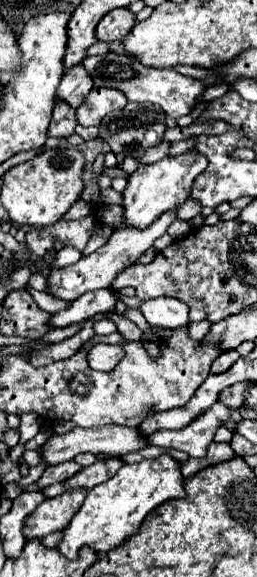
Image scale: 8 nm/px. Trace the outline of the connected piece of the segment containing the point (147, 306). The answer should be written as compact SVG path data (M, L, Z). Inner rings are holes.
M159 297L159 299L143 301L141 313L145 315L147 323L153 327L175 329L189 325L189 307L179 299Z

